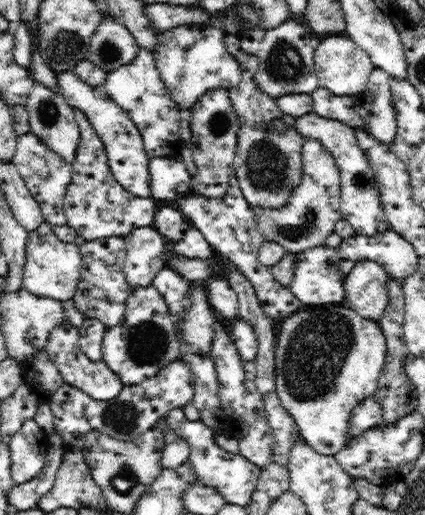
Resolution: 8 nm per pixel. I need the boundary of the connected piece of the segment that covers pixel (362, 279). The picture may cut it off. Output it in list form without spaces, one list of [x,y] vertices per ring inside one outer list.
[[[356,263],[344,276],[346,296],[340,305],[356,311],[362,318],[377,322],[389,302],[389,280],[386,269],[378,263]]]

